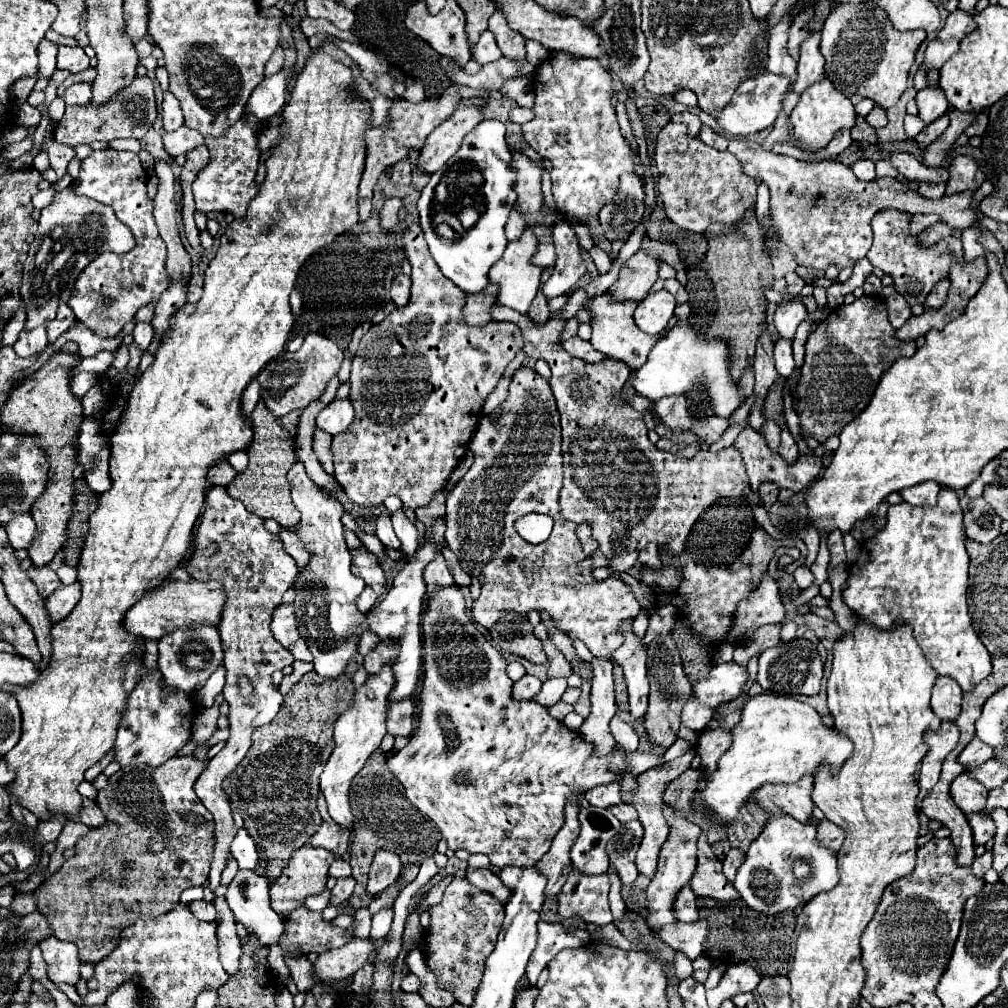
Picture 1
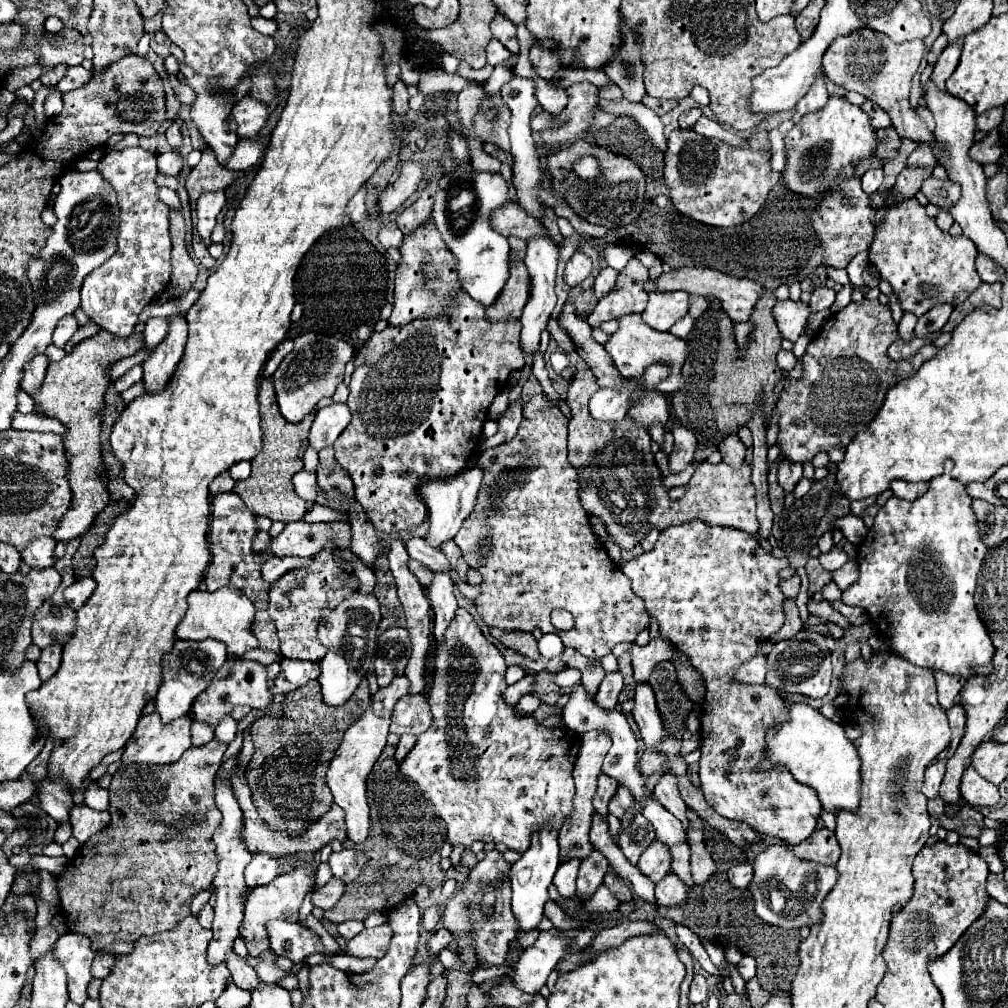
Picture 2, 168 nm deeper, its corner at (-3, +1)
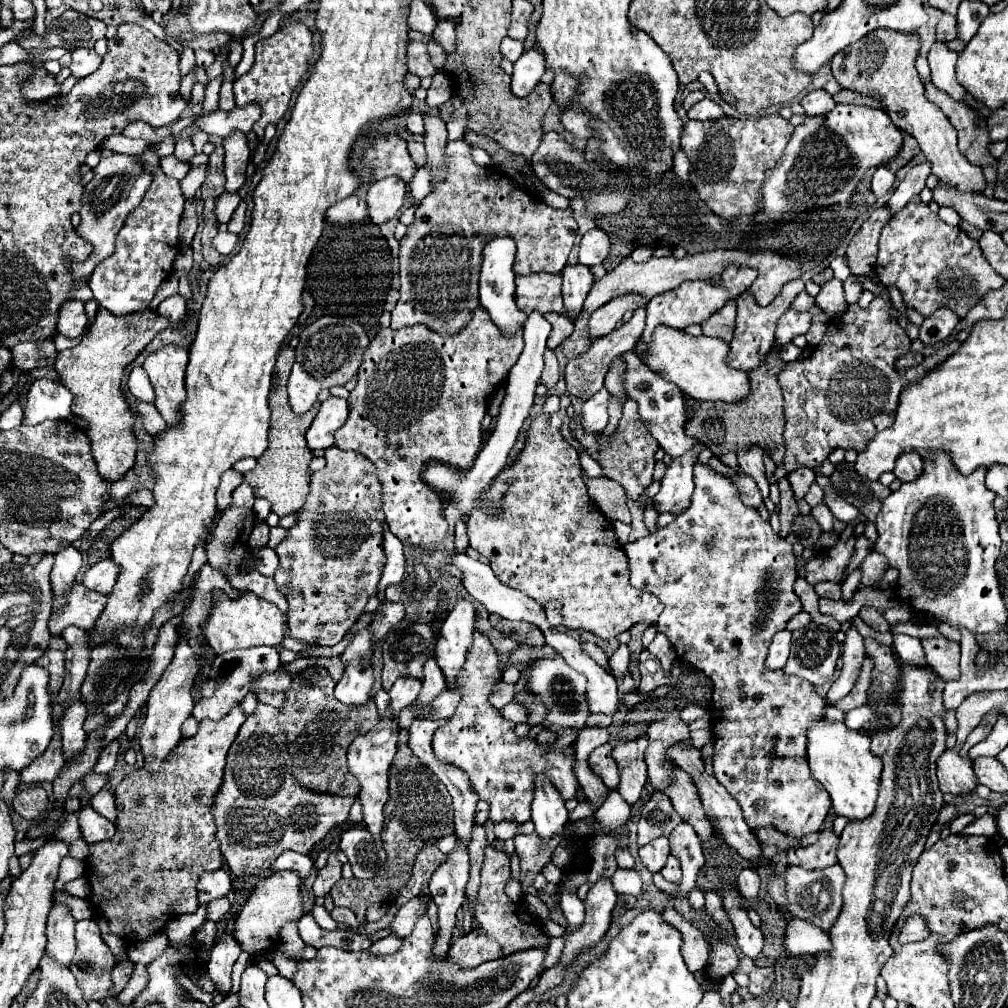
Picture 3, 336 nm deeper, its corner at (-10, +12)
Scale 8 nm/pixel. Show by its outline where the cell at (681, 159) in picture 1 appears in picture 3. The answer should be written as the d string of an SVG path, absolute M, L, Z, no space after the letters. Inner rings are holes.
M779 113L747 121L733 117L719 121L687 121L681 133L681 147L691 161L689 181L699 199L723 219L755 215L767 171L773 169L783 155L791 133L793 125Z

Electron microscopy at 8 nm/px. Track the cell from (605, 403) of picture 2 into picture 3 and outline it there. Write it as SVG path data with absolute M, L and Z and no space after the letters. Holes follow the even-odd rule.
M603 385L595 397L589 397L583 405L583 417L581 417L581 425L585 427L585 431L589 433L601 433L607 427L609 421L609 403L613 401L611 393L607 391L607 387Z

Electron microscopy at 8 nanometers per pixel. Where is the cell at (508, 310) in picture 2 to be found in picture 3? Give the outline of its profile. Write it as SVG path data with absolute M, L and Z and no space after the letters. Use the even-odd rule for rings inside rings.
M543 271L531 275L517 275L515 285L515 301L525 315L529 315L535 309L539 309L541 313L563 313L561 275Z

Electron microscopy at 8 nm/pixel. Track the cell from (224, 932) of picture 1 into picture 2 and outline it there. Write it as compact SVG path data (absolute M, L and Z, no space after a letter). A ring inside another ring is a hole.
M234 952L228 956L226 966L228 966L228 970L230 970L230 974L232 974L232 980L234 980L234 984L236 984L238 988L252 992L252 990L260 984L254 968L250 968L250 966L244 962L244 958L236 956Z

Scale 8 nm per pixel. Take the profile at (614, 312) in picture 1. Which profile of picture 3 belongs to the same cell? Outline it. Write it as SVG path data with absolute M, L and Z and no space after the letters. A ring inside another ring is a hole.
M659 325L651 335L649 347L647 347L647 343L637 341L635 349L651 371L659 373L665 381L675 383L685 395L689 395L693 399L735 403L735 401L747 397L747 393L749 393L747 373L727 365L729 345L721 339L705 337L705 335L693 337L693 335L687 335L685 331Z

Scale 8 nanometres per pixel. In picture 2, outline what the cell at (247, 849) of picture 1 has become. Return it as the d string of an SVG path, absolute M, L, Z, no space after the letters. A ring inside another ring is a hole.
M254 854L252 862L246 868L246 884L250 888L262 886L274 880L274 876L280 874L280 864L278 860L266 856L266 854Z

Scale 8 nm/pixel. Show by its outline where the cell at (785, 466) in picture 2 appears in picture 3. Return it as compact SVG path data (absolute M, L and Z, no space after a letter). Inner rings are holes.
M799 467L799 469L791 471L787 479L789 479L789 483L791 483L793 491L795 491L795 497L801 499L807 493L809 485L815 481L815 471L809 469L809 467Z

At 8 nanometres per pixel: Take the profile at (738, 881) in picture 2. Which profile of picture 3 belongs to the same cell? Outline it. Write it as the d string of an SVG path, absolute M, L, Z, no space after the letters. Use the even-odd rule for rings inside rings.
M743 869L737 877L737 885L743 897L755 899L759 893L759 875L755 869Z

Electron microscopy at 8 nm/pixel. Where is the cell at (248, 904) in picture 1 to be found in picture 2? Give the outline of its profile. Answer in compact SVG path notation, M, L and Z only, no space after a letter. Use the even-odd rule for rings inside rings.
M272 920L272 922L268 922L266 928L270 934L270 944L272 944L270 948L278 956L290 958L294 964L302 962L310 954L332 956L332 954L324 952L320 938L310 928L302 926L300 922L292 924L292 922L284 922L284 920Z

